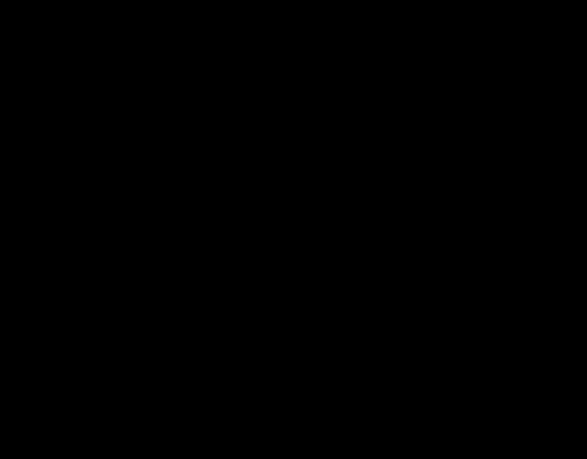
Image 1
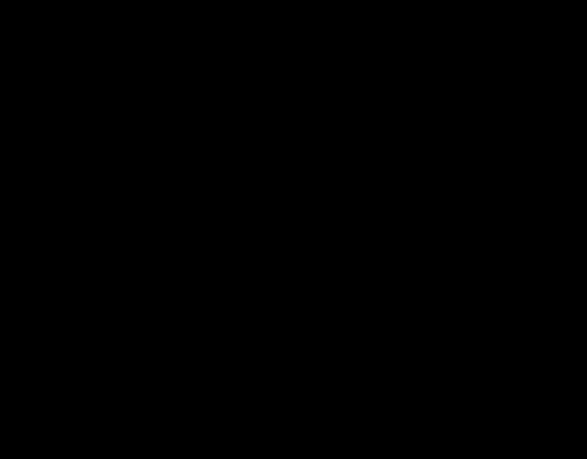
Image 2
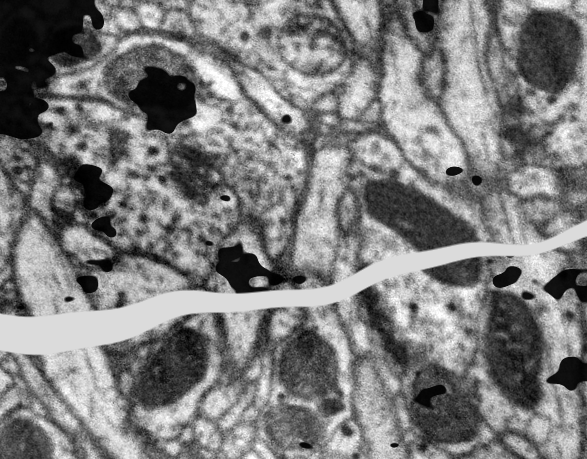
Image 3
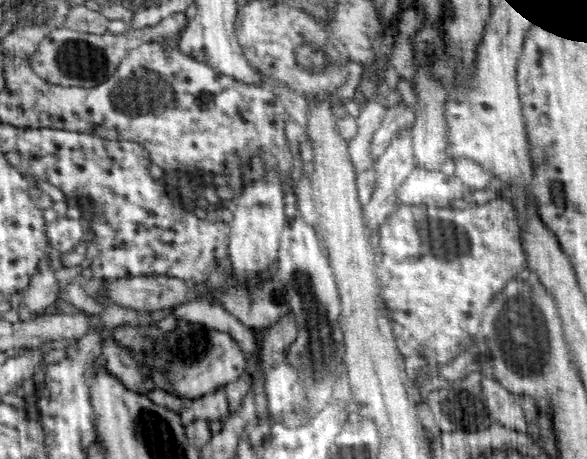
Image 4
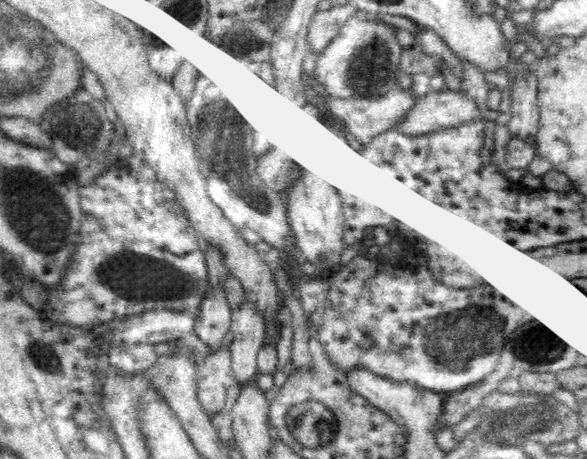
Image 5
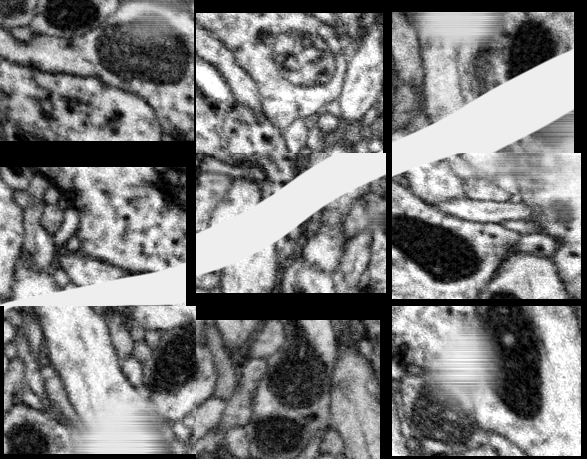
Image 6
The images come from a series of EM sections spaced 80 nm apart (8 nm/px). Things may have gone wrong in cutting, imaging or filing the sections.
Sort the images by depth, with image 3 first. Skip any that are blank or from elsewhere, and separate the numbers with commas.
3, 6, 5, 4

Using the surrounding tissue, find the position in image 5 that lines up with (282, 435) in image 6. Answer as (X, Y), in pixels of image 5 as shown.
(237, 43)

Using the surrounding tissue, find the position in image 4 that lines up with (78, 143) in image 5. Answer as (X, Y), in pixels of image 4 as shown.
(460, 387)

